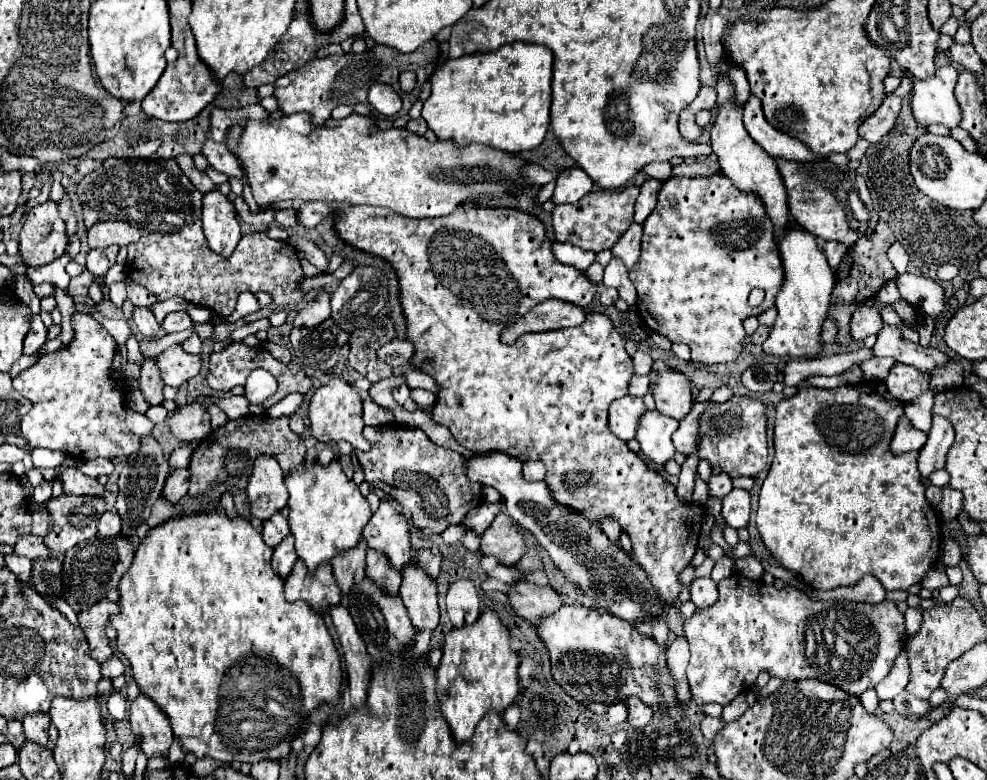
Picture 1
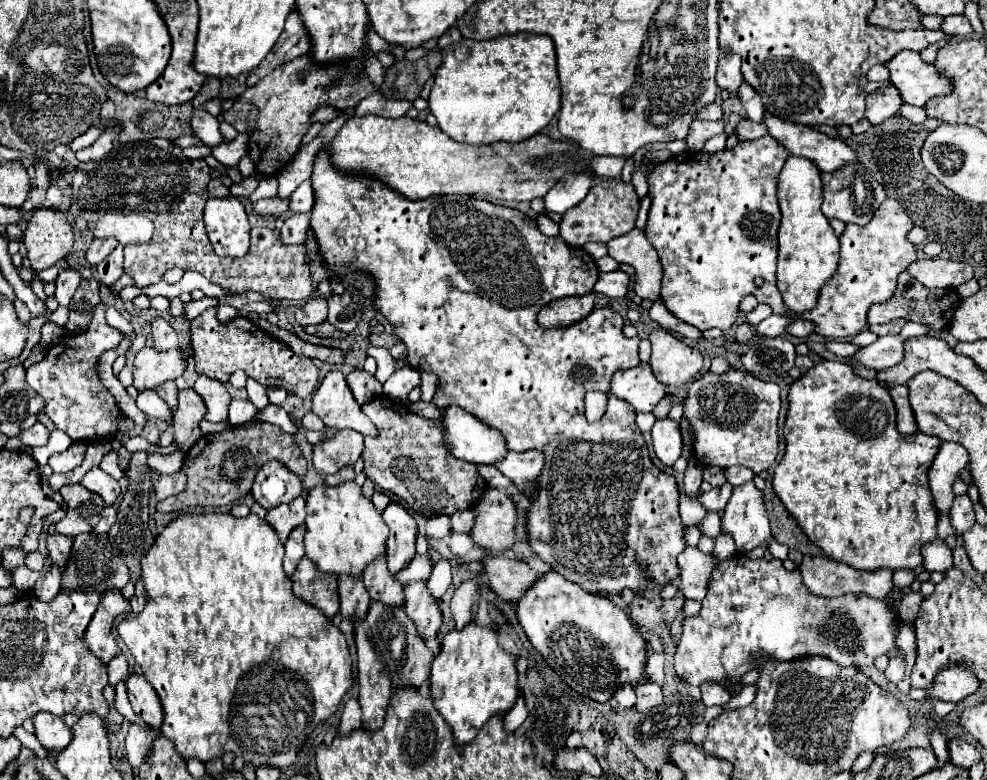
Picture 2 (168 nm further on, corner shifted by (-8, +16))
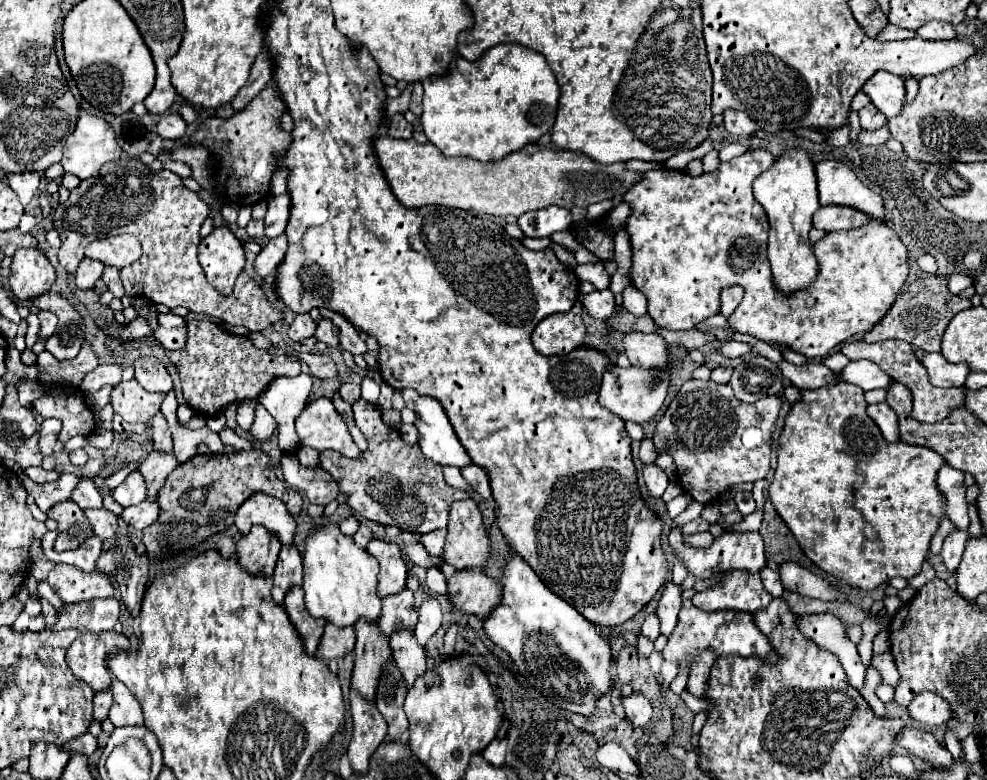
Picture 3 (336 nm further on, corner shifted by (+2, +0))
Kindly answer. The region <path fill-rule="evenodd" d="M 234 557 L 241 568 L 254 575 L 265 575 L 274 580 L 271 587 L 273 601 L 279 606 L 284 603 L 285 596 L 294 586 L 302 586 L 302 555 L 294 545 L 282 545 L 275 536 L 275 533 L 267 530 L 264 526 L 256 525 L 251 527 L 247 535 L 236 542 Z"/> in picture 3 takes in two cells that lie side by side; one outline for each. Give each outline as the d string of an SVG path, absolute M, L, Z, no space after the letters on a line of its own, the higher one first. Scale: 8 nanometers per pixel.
M256 525L236 542L234 557L247 572L272 577L281 548L275 533Z
M282 545L275 566L271 587L273 601L279 606L284 603L285 596L294 586L302 586L302 555L294 545Z

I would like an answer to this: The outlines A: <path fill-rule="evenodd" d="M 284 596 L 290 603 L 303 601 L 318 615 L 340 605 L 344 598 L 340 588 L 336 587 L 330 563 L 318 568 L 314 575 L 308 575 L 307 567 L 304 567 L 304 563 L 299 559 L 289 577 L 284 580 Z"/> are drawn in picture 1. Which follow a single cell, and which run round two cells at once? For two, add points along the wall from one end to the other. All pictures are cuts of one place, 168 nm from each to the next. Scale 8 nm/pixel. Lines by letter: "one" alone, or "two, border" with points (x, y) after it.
A: one

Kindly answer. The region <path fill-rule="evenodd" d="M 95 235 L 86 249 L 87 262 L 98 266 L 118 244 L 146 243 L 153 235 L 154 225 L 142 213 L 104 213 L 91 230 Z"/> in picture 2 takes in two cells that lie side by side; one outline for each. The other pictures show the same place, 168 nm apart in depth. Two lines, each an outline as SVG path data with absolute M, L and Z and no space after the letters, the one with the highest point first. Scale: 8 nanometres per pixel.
M104 213L91 230L94 238L112 238L120 244L146 243L153 235L154 225L142 213Z
M94 238L92 241L89 248L86 249L87 262L91 267L98 266L120 244L118 240L112 238Z

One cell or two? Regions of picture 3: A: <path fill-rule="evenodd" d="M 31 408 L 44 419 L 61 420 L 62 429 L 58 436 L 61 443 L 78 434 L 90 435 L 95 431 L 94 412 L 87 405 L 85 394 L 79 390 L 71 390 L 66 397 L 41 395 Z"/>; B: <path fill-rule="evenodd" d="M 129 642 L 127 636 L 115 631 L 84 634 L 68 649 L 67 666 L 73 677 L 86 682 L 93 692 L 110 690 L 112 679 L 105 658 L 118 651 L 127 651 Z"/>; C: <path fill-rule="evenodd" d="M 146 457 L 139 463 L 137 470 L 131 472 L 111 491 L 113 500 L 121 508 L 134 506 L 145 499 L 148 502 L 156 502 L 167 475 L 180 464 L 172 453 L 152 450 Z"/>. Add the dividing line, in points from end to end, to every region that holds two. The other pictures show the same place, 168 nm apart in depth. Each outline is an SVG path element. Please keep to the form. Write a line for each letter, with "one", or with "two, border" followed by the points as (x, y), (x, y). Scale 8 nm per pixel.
A: one
B: one
C: two, border (138, 468), (138, 472), (145, 484), (146, 498)

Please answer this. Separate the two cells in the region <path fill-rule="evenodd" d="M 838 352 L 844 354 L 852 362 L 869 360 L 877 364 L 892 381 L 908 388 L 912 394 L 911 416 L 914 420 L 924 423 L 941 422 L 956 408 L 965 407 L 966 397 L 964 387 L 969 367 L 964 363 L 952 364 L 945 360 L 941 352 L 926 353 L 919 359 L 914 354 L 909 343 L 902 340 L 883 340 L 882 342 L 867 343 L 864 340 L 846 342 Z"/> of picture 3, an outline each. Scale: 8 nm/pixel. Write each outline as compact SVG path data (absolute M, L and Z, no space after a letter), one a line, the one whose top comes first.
M894 339L875 343L857 340L857 342L844 343L840 348L837 348L837 351L844 354L846 359L852 362L863 359L874 362L892 381L901 384L902 387L908 388L912 394L912 409L910 415L914 420L918 420L918 422L941 422L946 416L949 416L952 410L965 407L966 388L964 386L939 388L931 385L924 364L921 364L920 359L914 354L909 343Z
M940 351L926 353L920 362L924 364L931 385L939 388L964 386L970 373L967 364L949 363Z

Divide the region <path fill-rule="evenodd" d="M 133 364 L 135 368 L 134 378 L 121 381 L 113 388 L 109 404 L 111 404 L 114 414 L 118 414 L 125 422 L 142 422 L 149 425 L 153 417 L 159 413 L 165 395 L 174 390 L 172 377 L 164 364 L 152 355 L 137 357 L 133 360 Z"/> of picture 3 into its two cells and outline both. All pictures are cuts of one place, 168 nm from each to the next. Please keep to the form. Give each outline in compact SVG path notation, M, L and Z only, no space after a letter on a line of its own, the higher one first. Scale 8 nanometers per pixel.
M141 356L133 360L134 379L144 388L144 391L166 395L172 392L173 382L164 364L154 356Z
M134 378L121 381L111 392L109 404L114 414L127 423L138 423L149 425L150 421L159 411L165 395L144 391L139 382Z

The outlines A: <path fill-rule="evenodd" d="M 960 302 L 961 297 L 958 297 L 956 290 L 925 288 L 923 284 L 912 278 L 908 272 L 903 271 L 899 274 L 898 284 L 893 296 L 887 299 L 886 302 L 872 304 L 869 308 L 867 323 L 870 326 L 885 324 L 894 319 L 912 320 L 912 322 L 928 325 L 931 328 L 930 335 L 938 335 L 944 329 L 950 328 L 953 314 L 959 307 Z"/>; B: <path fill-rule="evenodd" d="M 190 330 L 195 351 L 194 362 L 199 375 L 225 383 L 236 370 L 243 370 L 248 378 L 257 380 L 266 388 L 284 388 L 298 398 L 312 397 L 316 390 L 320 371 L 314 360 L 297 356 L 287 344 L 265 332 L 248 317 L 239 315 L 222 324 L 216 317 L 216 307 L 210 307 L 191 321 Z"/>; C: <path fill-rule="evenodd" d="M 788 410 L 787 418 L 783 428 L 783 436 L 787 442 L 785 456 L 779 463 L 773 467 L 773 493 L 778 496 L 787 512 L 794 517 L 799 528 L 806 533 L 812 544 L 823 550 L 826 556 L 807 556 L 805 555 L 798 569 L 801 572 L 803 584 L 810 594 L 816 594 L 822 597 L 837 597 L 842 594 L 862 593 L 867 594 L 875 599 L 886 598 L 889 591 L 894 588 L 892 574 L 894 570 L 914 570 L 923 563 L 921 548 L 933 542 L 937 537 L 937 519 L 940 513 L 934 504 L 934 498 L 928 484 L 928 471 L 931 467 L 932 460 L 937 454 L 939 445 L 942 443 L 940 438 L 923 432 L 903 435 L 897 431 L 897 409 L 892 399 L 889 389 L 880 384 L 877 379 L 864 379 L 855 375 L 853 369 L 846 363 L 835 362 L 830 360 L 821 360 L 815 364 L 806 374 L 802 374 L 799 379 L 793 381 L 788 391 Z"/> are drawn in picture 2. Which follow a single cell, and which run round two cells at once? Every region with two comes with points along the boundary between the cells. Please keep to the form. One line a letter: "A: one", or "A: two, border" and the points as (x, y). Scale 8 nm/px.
A: one
B: one
C: two, border (825, 556), (859, 569), (873, 570), (878, 567), (884, 567), (892, 571)

